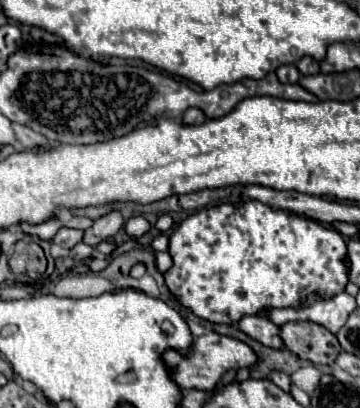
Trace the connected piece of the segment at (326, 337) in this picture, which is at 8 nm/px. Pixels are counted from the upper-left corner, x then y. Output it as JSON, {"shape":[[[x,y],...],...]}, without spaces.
{"shape":[[[286,322],[280,326],[280,338],[286,350],[314,364],[332,364],[340,348],[336,336],[314,322]]]}

